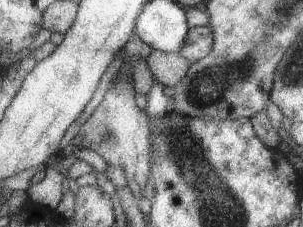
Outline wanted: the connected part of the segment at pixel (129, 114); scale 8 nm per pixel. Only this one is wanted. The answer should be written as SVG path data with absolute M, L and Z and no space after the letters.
M119 74L117 80L118 84L109 88L92 116L83 125L78 139L82 137L86 142L85 148L100 154L108 166L122 166L126 173L127 187L139 200L143 197L141 190L151 182L152 176L150 124L146 112L141 112L135 103L135 92L131 88L129 74Z

